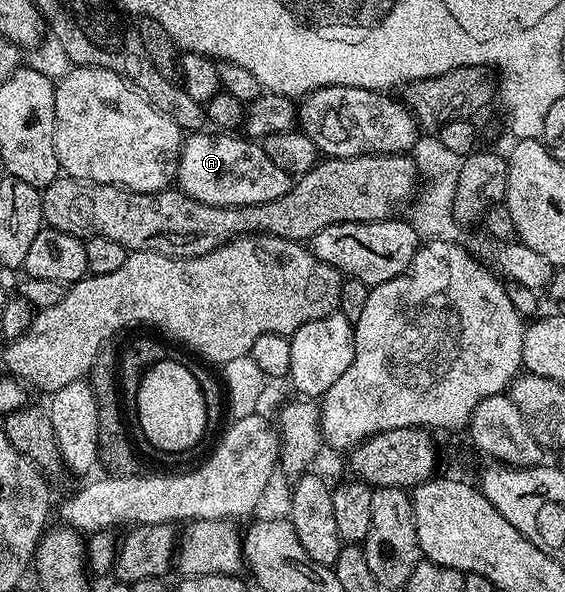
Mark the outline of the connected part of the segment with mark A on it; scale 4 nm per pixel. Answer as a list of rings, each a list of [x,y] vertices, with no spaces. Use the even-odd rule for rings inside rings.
[[[197,130],[184,137],[175,180],[185,195],[210,206],[228,208],[271,202],[287,194],[291,183],[289,173],[267,158],[260,143],[241,134],[214,134],[209,130]]]

